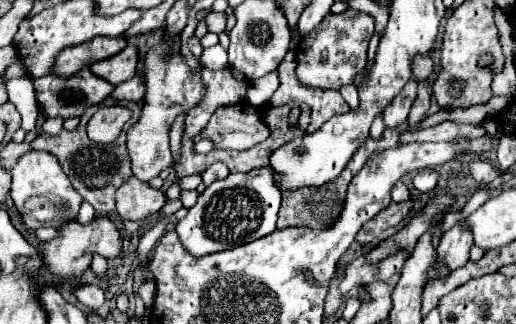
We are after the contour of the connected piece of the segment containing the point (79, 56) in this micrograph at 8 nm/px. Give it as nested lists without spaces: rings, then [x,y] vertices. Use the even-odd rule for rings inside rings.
[[[107,36],[93,38],[85,44],[69,46],[57,54],[55,64],[53,64],[53,74],[63,76],[63,78],[73,76],[97,60],[105,60],[105,58],[115,56],[125,46],[127,46],[125,38],[107,38]]]

